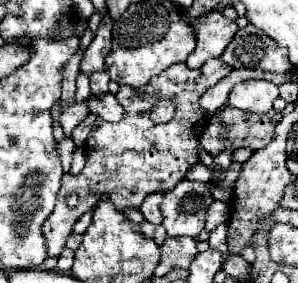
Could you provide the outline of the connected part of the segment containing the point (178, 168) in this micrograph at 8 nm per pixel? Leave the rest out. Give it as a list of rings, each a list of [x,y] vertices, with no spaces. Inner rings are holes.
[[[219,58],[207,60],[199,70],[191,70],[185,64],[173,64],[163,74],[155,76],[143,90],[131,86],[121,86],[117,92],[119,104],[123,104],[125,114],[121,122],[110,123],[100,117],[91,128],[91,136],[85,140],[85,158],[87,164],[81,174],[65,174],[61,192],[57,196],[55,210],[43,224],[43,236],[49,256],[59,256],[73,224],[91,210],[101,194],[109,194],[117,210],[141,208],[147,194],[167,192],[175,188],[187,174],[187,170],[201,162],[199,156],[199,136],[207,124],[205,112],[199,104],[199,98],[221,78],[225,78],[233,68],[221,62]],[[157,98],[167,98],[175,104],[175,118],[171,122],[159,122],[151,114],[151,106]],[[77,194],[79,204],[75,208],[67,206],[67,196]]]

